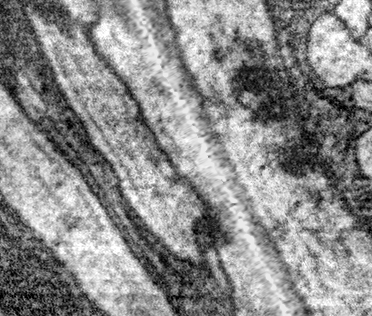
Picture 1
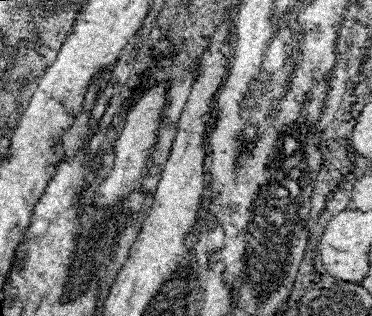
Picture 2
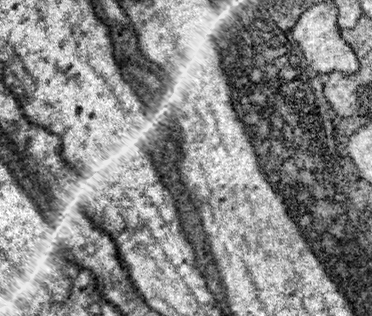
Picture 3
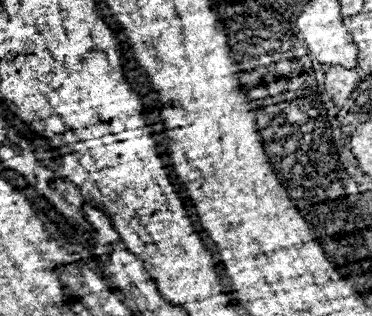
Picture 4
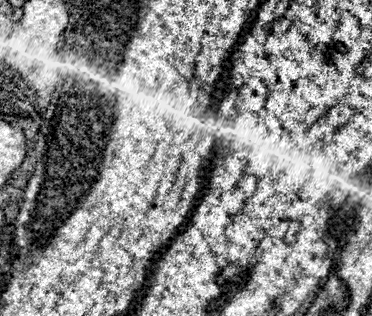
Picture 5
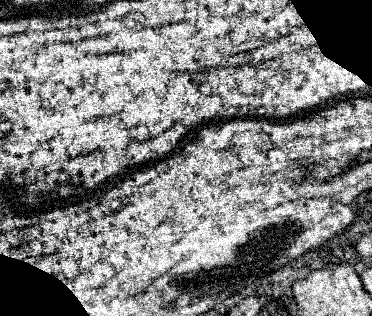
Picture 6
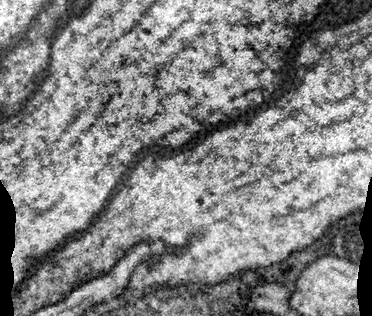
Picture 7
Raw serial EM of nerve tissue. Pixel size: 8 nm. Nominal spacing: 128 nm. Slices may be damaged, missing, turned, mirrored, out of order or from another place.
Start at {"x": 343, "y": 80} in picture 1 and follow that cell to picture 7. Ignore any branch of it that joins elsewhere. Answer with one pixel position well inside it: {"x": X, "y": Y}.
{"x": 330, "y": 286}

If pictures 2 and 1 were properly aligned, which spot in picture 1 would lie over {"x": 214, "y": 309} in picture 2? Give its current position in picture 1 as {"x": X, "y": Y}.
{"x": 187, "y": 9}

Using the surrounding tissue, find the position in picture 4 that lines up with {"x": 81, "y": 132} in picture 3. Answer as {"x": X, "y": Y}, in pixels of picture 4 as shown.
{"x": 77, "y": 137}

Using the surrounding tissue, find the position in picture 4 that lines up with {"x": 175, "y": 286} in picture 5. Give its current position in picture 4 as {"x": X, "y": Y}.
{"x": 203, "y": 283}

